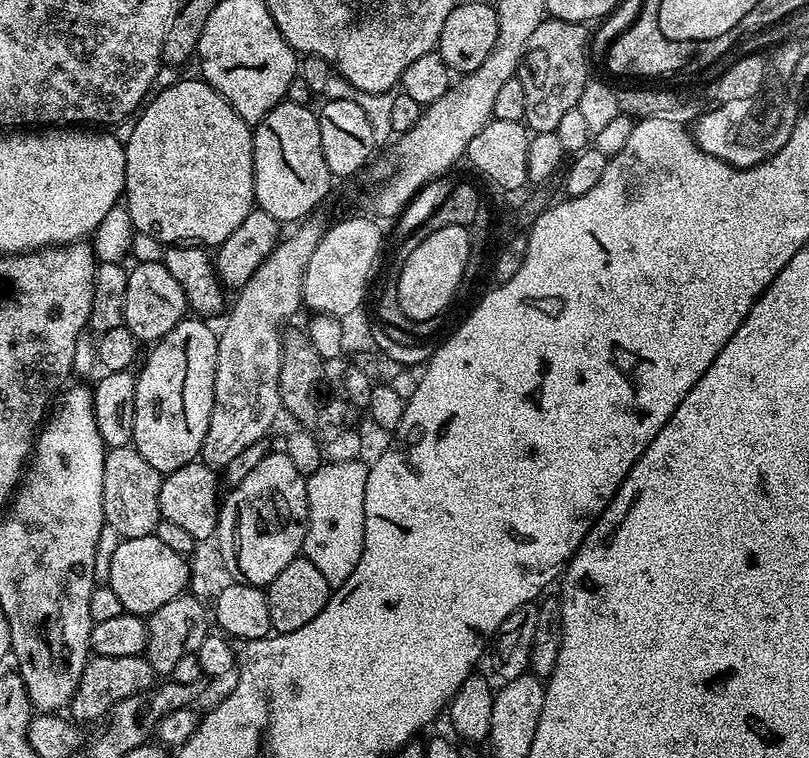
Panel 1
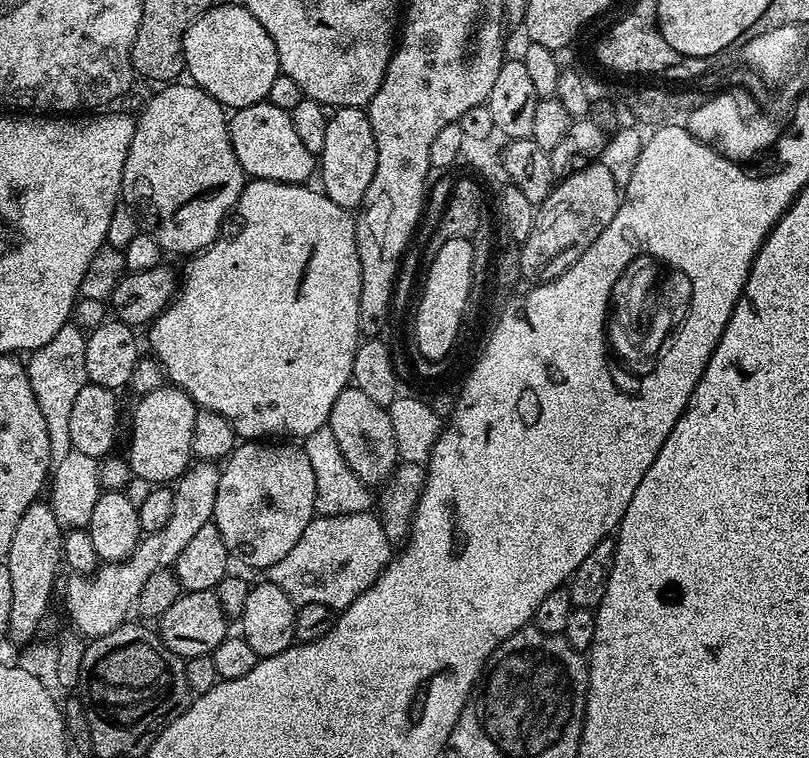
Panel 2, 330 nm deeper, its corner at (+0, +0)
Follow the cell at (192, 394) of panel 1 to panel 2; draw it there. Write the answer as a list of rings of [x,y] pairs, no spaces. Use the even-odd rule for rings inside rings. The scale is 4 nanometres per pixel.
[[[179,386],[150,390],[150,394],[139,397],[138,403],[140,405],[132,416],[132,441],[126,452],[132,474],[146,478],[153,486],[171,485],[193,463],[192,439],[198,405]]]

